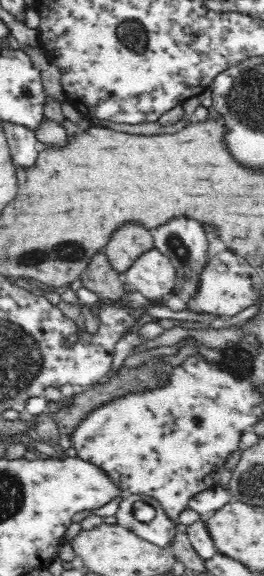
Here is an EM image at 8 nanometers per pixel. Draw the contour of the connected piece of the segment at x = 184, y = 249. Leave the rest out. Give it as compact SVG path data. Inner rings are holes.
M178 214L166 224L154 226L150 230L154 236L154 246L160 248L160 252L171 260L176 271L188 273L188 278L184 280L185 298L193 295L200 272L206 266L206 236L200 222L184 214Z

